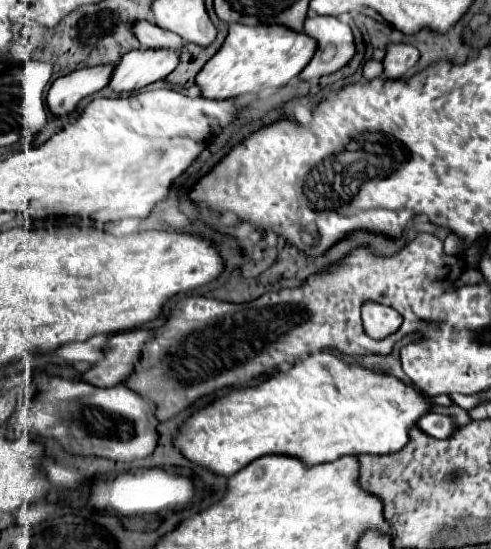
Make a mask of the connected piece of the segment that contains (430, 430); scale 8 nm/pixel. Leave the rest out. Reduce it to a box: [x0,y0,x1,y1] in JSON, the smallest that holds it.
[417,412,457,438]

